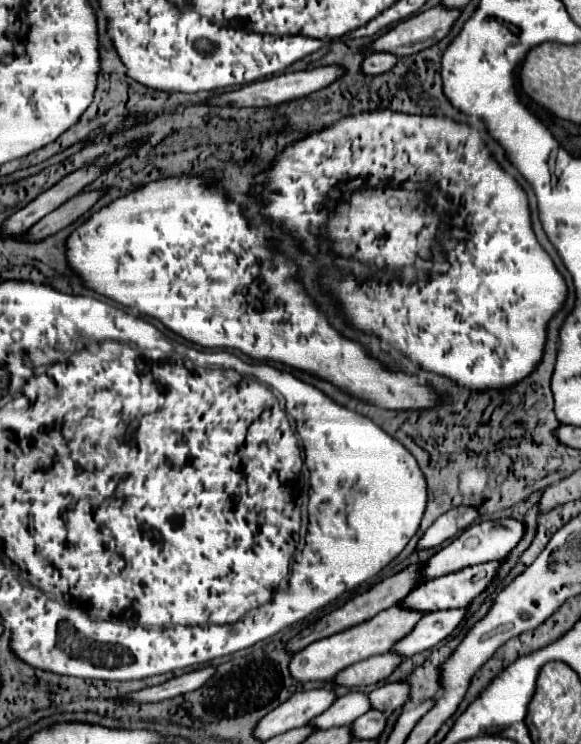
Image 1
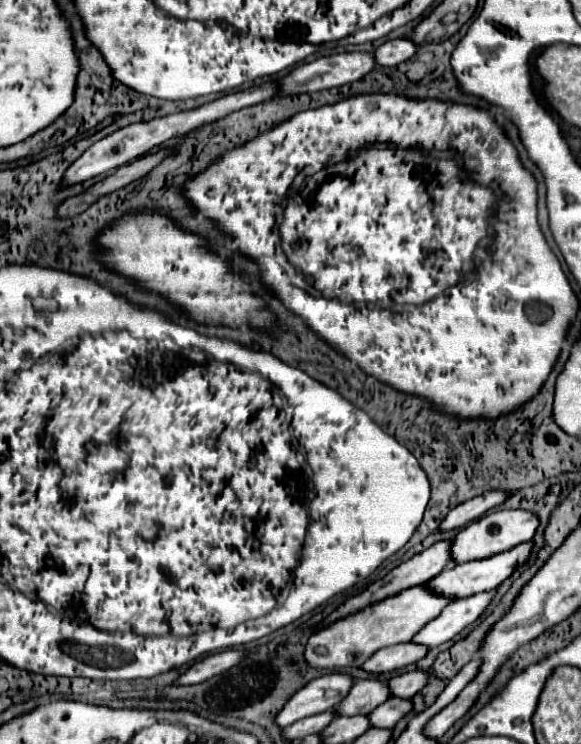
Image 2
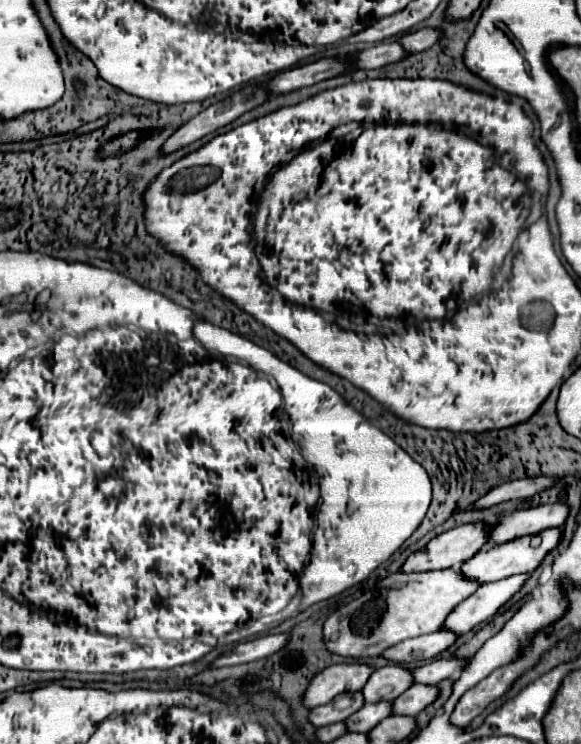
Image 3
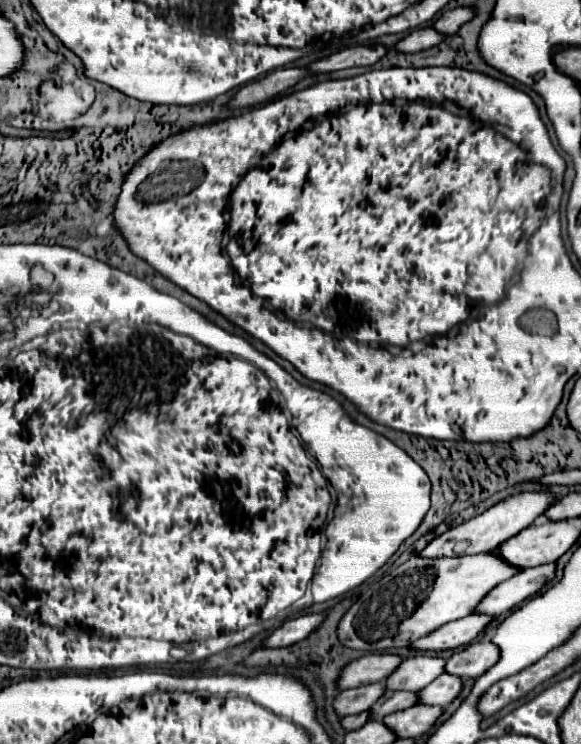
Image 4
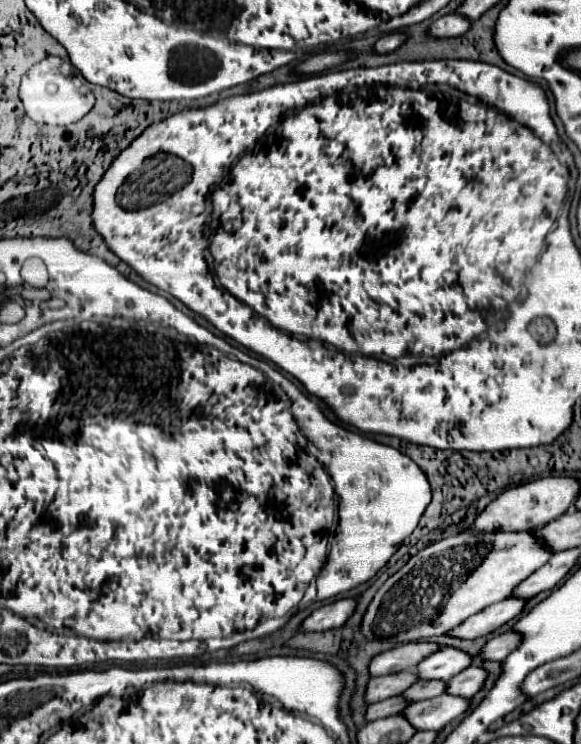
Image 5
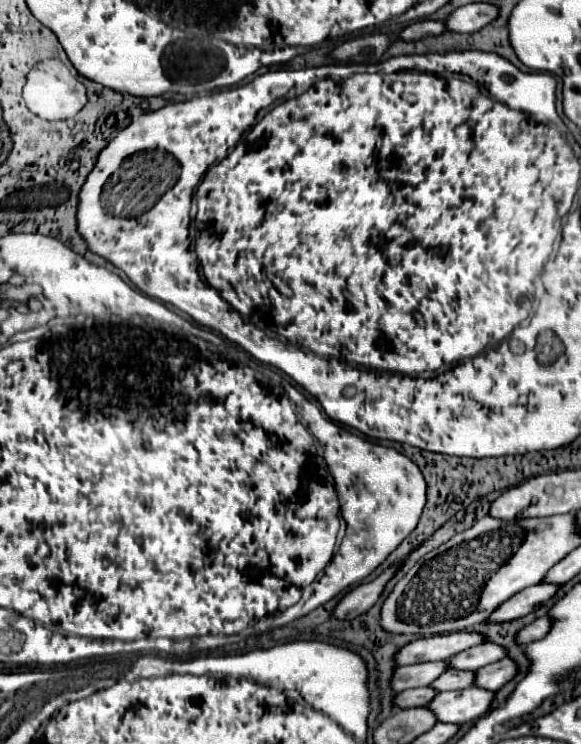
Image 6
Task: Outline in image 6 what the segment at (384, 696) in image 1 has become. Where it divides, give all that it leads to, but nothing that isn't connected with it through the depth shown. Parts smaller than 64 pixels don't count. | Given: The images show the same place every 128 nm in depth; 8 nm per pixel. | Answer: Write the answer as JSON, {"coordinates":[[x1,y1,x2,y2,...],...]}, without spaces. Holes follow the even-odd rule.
{"coordinates":[[542,616,542,618,536,618,532,624,528,624,524,630,520,630,516,636,516,642,518,644,530,644,548,632,550,632,550,618]]}

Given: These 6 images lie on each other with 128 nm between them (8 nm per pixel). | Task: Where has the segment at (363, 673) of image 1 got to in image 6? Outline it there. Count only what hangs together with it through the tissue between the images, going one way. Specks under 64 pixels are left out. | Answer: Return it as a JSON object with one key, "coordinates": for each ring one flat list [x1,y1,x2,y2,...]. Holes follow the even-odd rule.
{"coordinates":[[540,582,532,588,524,588,524,592,512,596,504,604,500,604,488,620,490,622,508,622,514,618,522,618,530,612,536,612,544,602,548,602,552,596,556,596,558,588,560,588,558,584,544,584,544,582]]}

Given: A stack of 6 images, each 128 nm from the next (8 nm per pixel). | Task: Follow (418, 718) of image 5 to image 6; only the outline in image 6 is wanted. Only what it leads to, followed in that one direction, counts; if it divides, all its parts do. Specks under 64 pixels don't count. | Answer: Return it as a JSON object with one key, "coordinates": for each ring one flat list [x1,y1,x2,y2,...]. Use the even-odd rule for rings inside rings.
{"coordinates":[[470,686,466,690,436,694,436,698,430,702,430,708,436,714,438,722,464,724,484,716,492,706,494,696,496,692]]}

